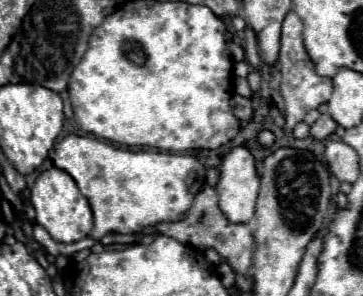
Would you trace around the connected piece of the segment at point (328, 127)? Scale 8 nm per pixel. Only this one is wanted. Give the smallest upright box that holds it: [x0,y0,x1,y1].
[311,114,337,140]

